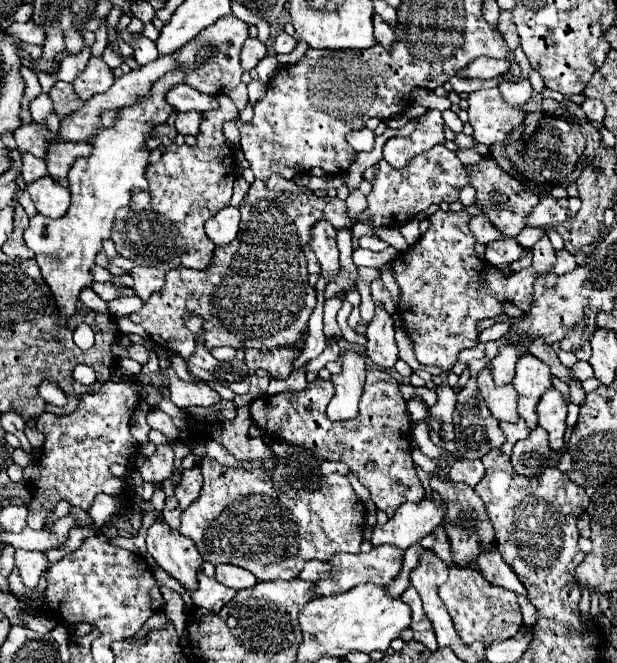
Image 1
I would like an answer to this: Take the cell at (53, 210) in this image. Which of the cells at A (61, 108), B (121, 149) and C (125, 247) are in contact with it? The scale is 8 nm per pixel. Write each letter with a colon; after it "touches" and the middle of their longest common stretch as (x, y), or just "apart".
A: apart
B: touches (64, 214)
C: apart

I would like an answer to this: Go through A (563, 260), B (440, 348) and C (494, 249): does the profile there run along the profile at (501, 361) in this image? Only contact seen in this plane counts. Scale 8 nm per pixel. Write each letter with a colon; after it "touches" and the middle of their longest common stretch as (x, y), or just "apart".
A: apart
B: apart
C: apart

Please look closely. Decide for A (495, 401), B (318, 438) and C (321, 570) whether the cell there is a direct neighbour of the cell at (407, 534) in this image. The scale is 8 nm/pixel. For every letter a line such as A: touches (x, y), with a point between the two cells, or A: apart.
A: apart
B: touches (407, 502)
C: apart

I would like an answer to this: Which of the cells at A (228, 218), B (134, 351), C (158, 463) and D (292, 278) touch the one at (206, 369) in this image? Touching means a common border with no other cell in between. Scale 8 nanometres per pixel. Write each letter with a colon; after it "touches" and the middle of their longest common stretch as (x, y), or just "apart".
A: apart
B: apart
C: apart
D: touches (193, 350)

